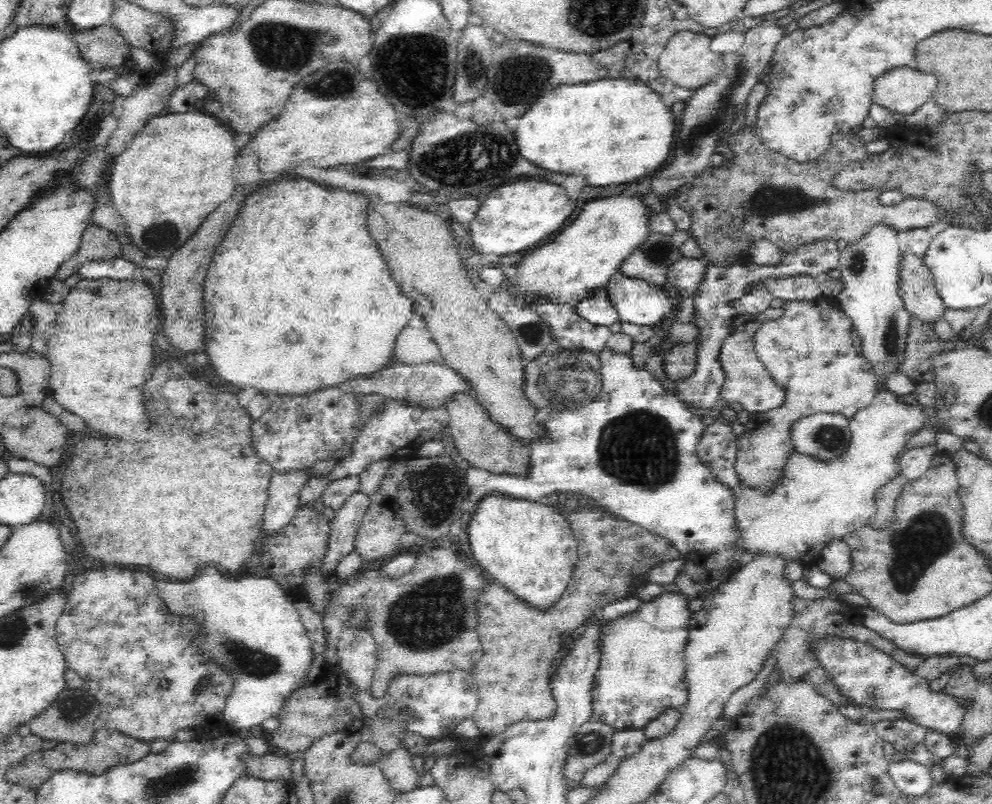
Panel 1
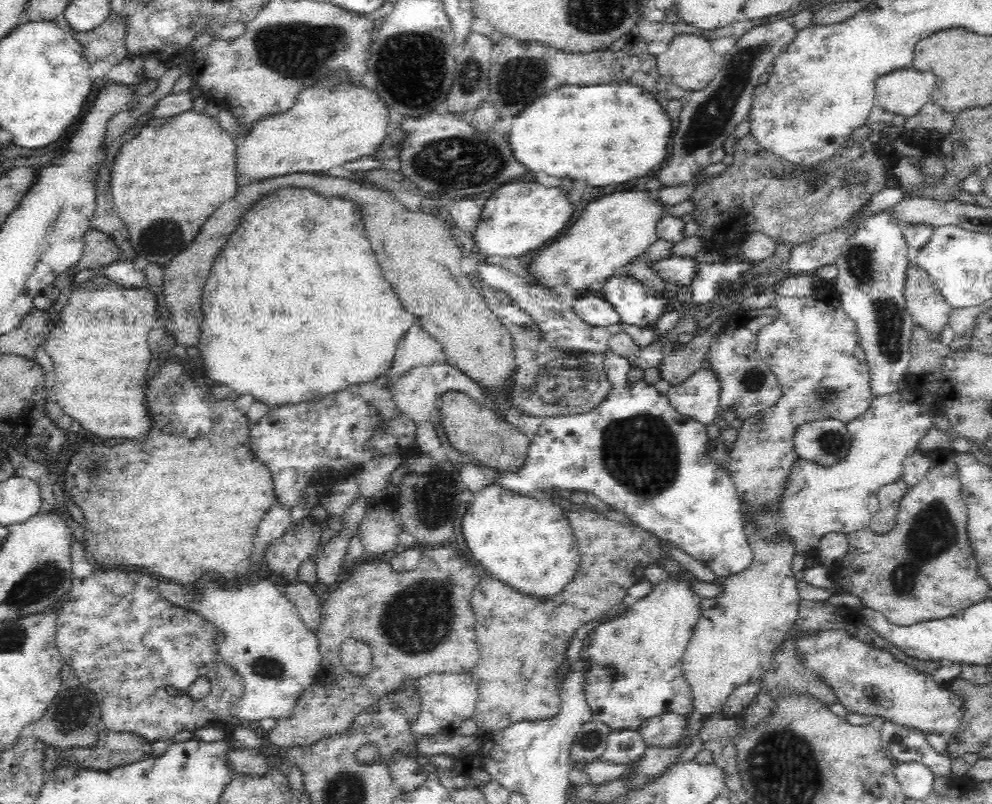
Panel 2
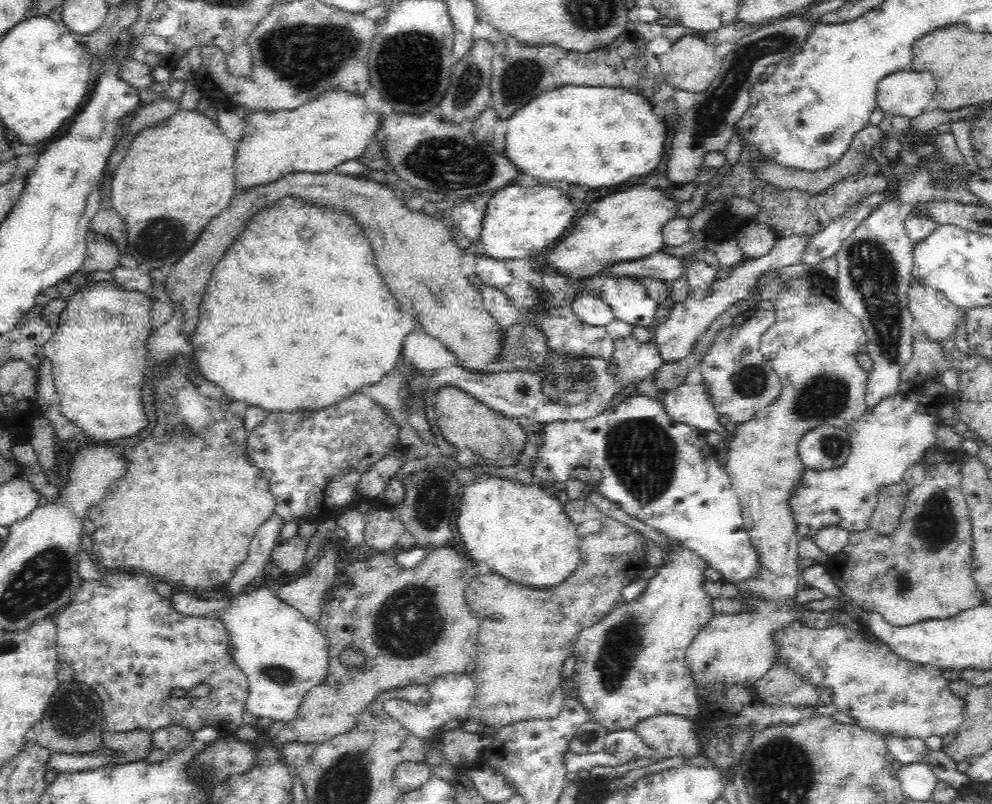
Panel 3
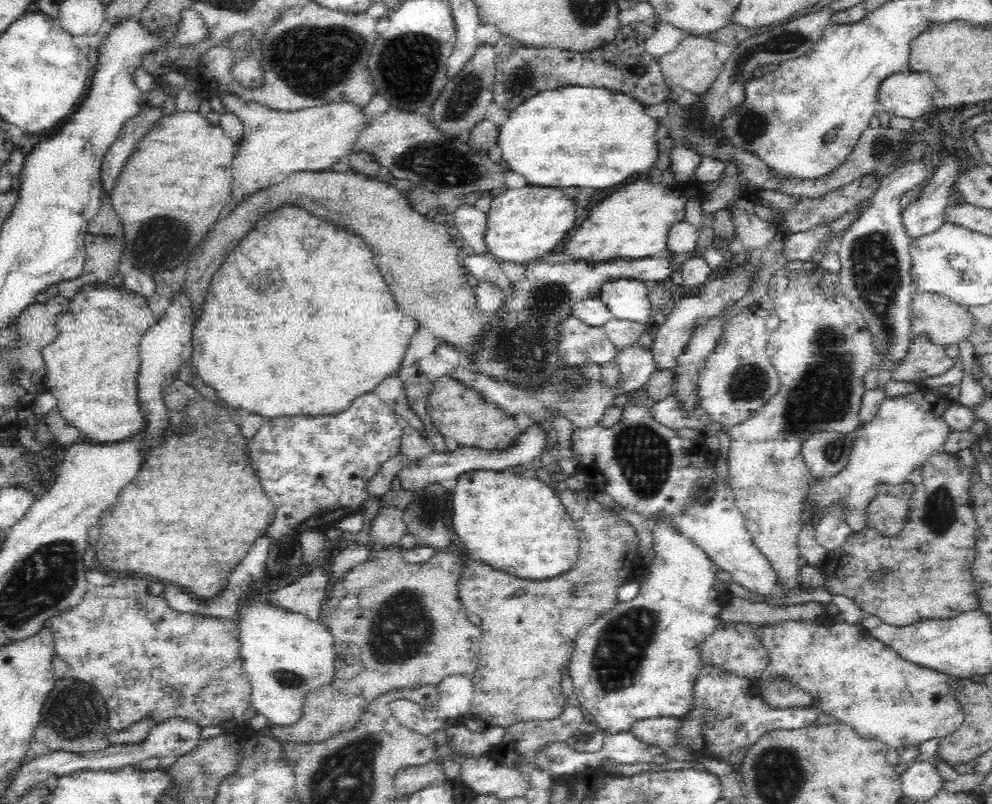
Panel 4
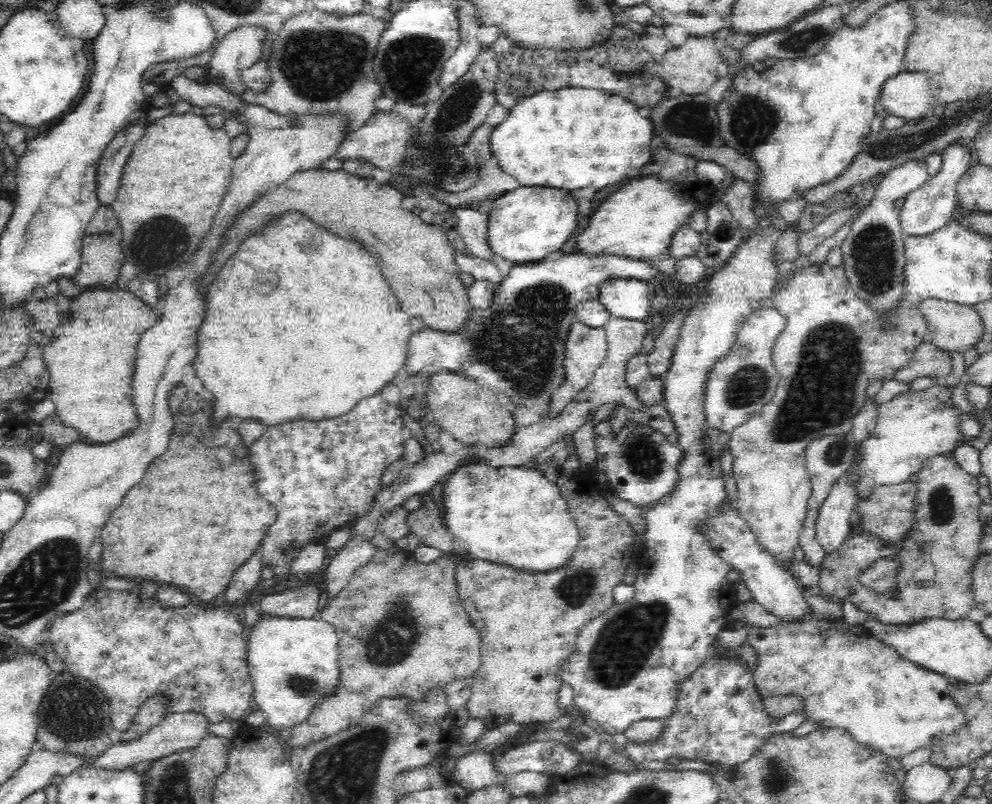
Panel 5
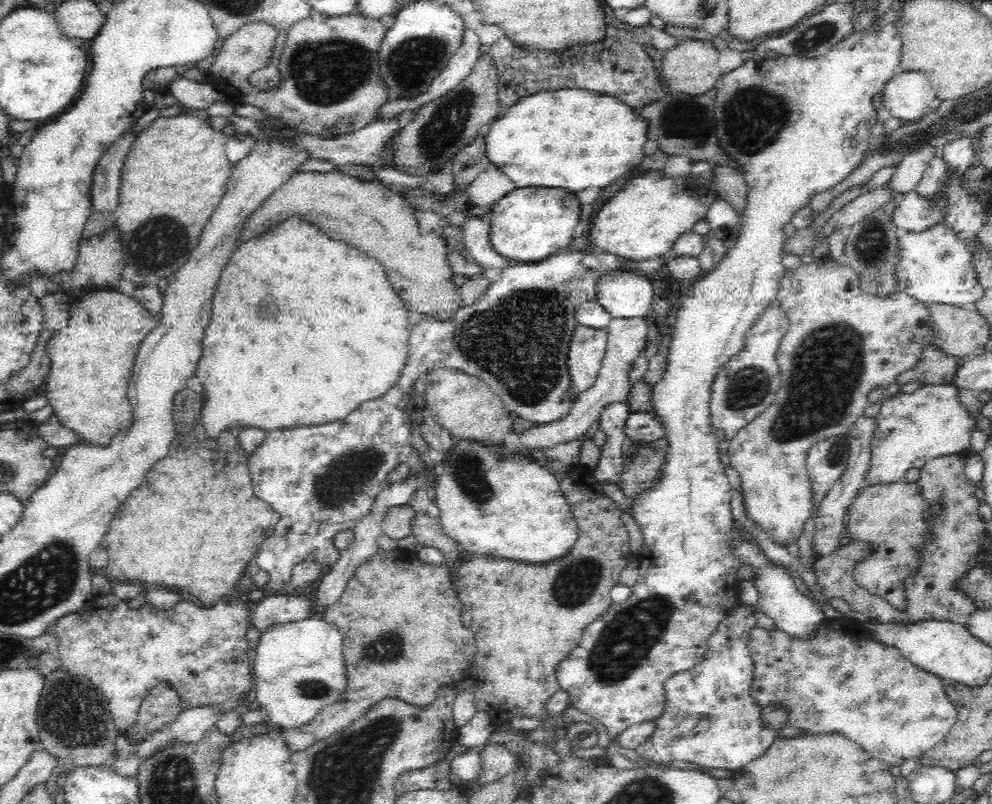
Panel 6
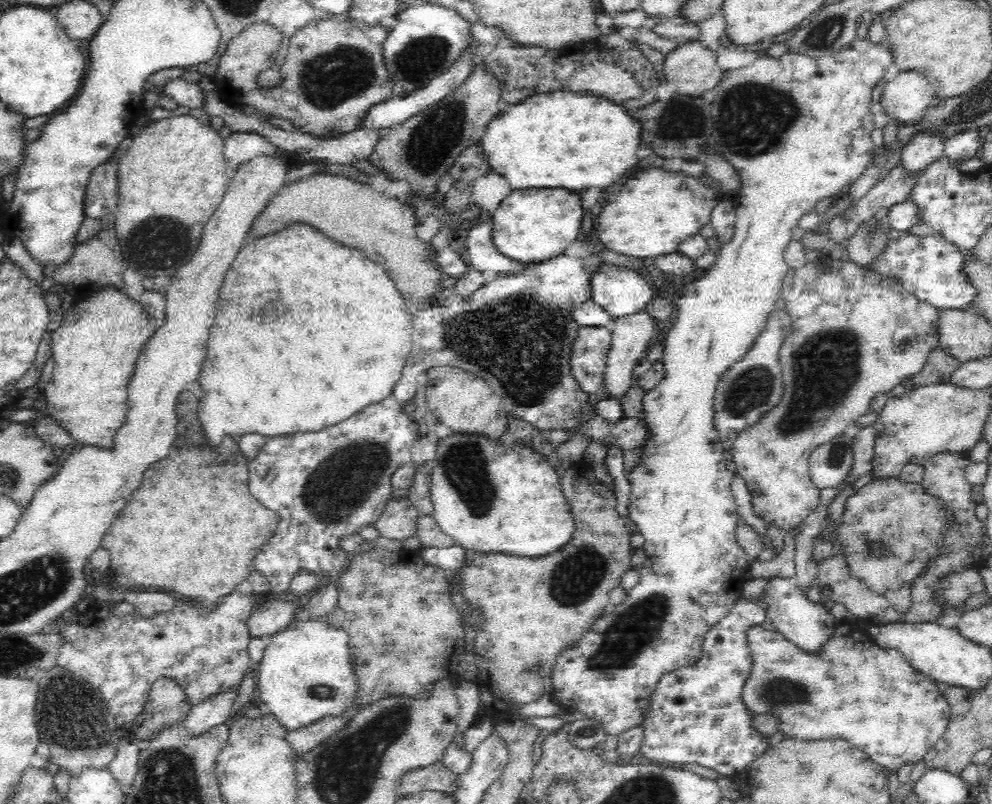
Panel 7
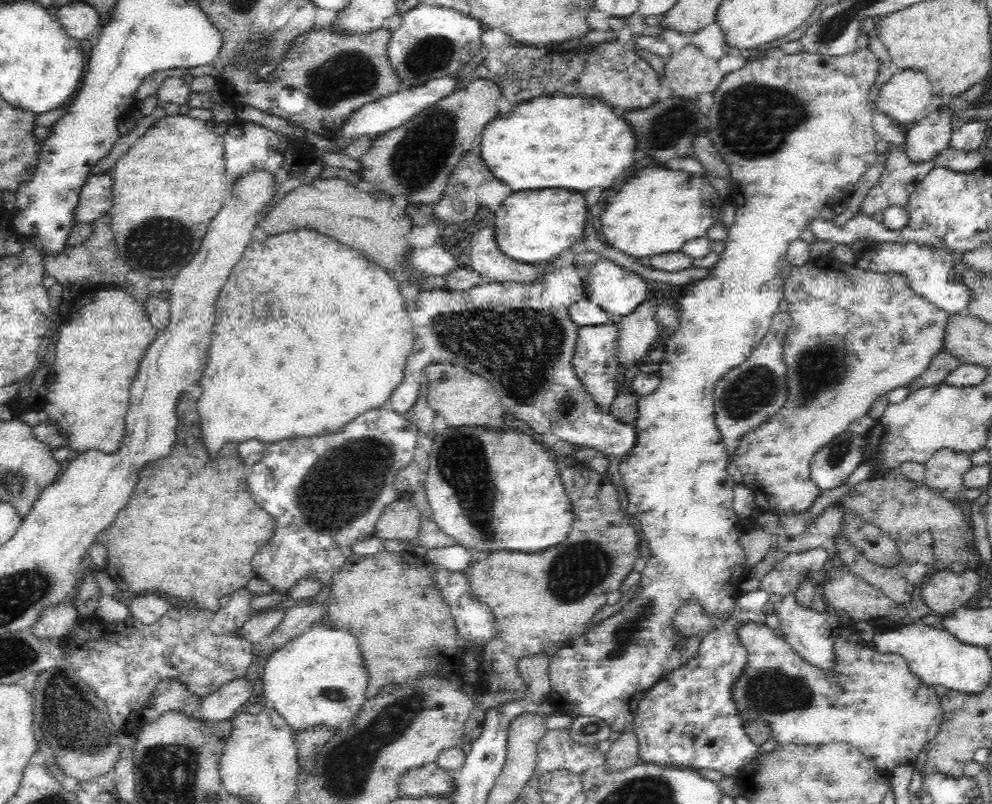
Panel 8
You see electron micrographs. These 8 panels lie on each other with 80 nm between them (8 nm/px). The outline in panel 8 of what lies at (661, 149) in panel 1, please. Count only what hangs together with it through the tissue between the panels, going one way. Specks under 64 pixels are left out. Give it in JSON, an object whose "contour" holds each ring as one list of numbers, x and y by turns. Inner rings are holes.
{"contour":[[554,94,523,101,506,118,492,119,484,127,477,146,490,172,495,178,506,182,514,193,518,190,548,188,586,192,594,186,608,188,612,178,616,178,634,164,636,138,632,126,620,114,616,114,608,103,576,94]]}

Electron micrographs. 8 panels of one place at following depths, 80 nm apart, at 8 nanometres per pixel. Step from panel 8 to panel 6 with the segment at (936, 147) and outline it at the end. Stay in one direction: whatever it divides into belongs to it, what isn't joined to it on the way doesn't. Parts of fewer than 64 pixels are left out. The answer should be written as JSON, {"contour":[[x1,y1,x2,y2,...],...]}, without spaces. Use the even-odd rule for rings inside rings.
{"contour":[[931,146,920,148,916,153,908,154,899,162,898,168,894,170,892,178,883,185,883,188,891,194,892,198,901,199,908,192,914,191,914,188,922,181,929,160,941,151]]}

